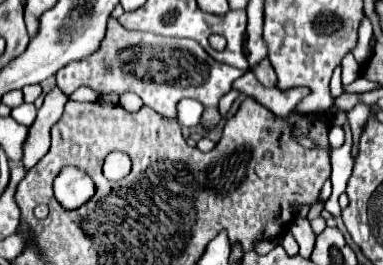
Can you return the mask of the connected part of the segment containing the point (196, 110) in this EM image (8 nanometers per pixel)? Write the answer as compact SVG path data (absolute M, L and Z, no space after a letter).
M183 99L179 103L179 123L185 127L197 127L203 113L205 113L205 107L195 99Z

